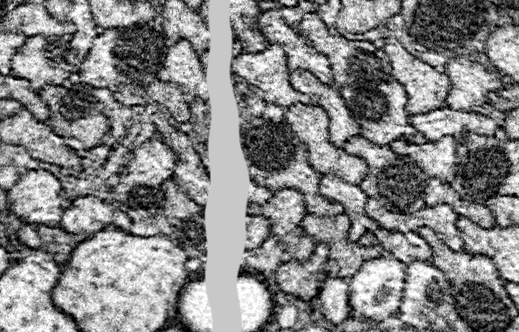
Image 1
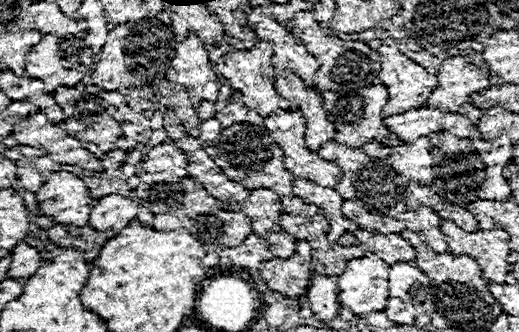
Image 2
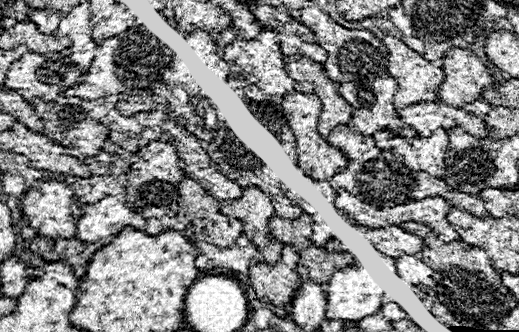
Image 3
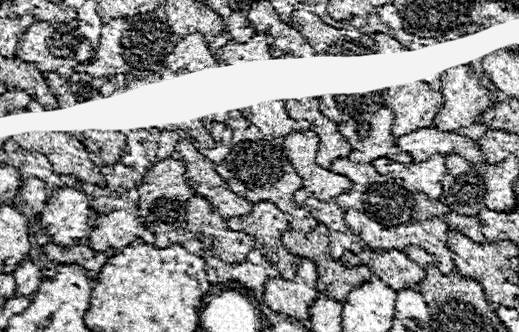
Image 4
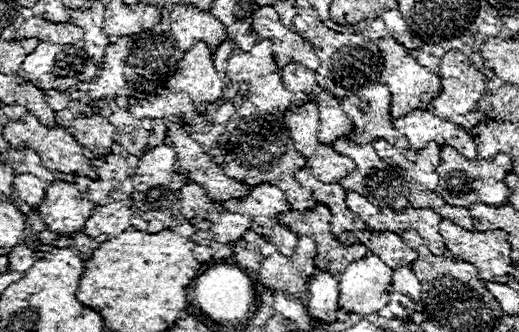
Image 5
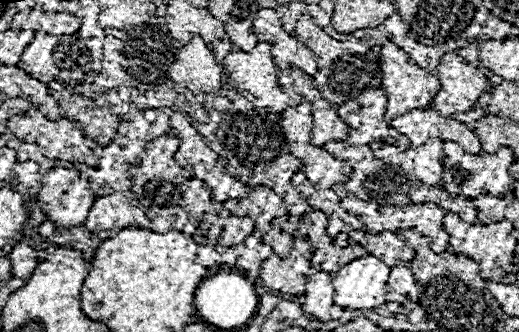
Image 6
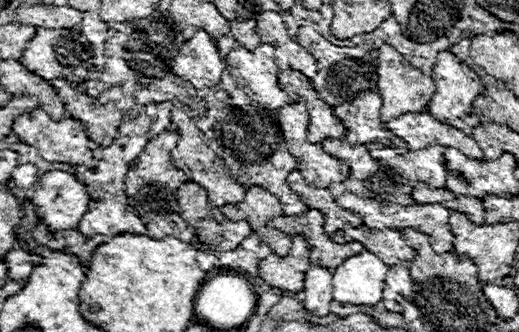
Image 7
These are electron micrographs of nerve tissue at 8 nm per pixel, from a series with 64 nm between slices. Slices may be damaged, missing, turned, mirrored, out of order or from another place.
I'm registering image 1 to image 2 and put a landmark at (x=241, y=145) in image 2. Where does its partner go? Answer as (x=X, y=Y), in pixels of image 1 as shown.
(x=262, y=140)

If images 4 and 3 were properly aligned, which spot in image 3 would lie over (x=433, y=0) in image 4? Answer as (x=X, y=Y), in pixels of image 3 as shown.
(x=441, y=3)

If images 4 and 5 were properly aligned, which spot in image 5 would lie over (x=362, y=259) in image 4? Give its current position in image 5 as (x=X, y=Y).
(x=360, y=239)

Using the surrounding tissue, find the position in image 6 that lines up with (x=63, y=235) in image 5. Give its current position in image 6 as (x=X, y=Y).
(x=63, y=230)

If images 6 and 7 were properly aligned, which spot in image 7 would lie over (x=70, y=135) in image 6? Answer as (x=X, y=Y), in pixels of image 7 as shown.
(x=73, y=136)

